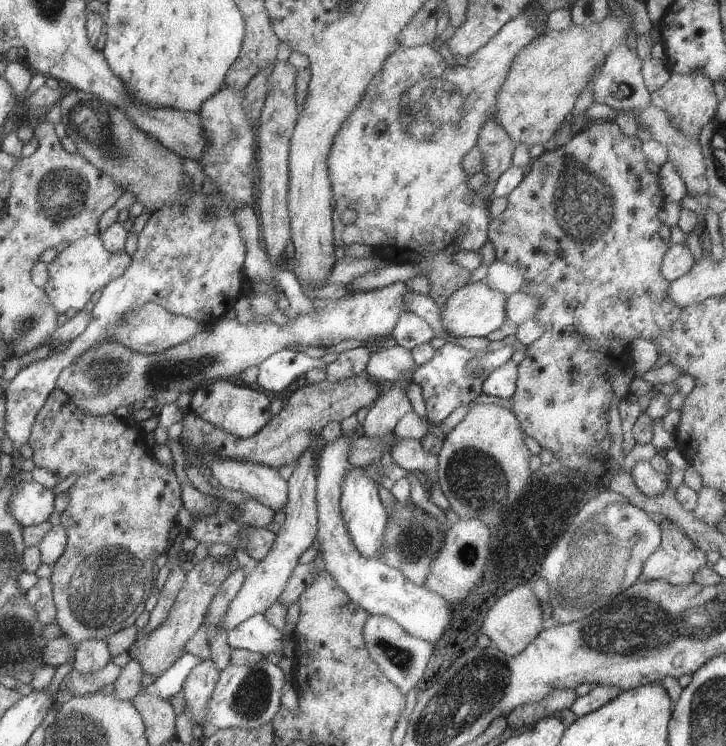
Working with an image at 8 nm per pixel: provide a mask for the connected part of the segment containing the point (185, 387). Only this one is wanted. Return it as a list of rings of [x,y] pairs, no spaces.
[[[396,281],[384,288],[361,292],[342,303],[320,302],[314,312],[290,318],[284,325],[272,321],[240,324],[236,318],[222,318],[210,330],[162,353],[144,355],[120,343],[103,344],[88,350],[80,361],[59,374],[57,389],[70,396],[72,403],[88,414],[104,416],[124,406],[154,398],[162,406],[176,402],[182,393],[192,394],[209,381],[238,379],[250,366],[259,366],[266,358],[289,348],[341,347],[345,339],[371,341],[395,332],[400,317],[410,311],[403,298],[404,282]]]

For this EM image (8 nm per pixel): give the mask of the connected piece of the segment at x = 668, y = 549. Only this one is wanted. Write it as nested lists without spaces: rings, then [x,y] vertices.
[[[666,523],[662,529],[665,539],[661,541],[659,549],[647,558],[640,580],[660,579],[673,585],[691,583],[695,572],[706,565],[706,553],[686,536],[682,536],[674,524]]]

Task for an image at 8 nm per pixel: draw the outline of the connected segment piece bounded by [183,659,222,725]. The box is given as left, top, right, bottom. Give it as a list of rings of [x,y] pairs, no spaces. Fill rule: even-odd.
[[[207,659],[200,662],[200,664],[197,666],[194,666],[186,678],[186,681],[183,684],[187,695],[187,704],[189,705],[186,712],[194,724],[201,725],[202,722],[206,720],[207,708],[215,692],[215,687],[219,683],[221,673],[222,672],[219,670],[219,668],[216,667],[216,664],[212,662],[211,659]]]

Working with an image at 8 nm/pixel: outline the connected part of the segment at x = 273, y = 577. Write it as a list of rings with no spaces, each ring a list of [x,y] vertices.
[[[314,445],[312,450],[307,450],[295,463],[294,473],[290,476],[290,480],[287,481],[290,484],[290,498],[285,508],[286,514],[284,516],[286,520],[280,526],[280,531],[276,534],[276,539],[274,540],[274,544],[272,544],[272,548],[270,548],[270,552],[266,554],[266,558],[260,561],[252,572],[246,575],[242,587],[238,590],[238,595],[230,602],[230,606],[228,606],[228,610],[226,610],[224,618],[222,618],[220,628],[226,630],[226,632],[233,630],[244,620],[248,620],[248,618],[259,613],[264,613],[272,604],[278,601],[280,594],[284,592],[284,588],[286,588],[286,584],[290,580],[290,576],[292,576],[292,572],[294,572],[294,568],[299,565],[299,558],[317,539],[318,504],[316,504],[316,452],[314,452]]]

